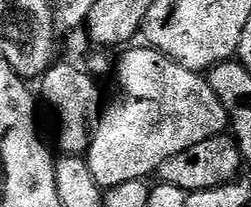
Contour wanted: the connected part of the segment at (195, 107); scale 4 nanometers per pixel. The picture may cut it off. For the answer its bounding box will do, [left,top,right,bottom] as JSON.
[86,45,230,188]

